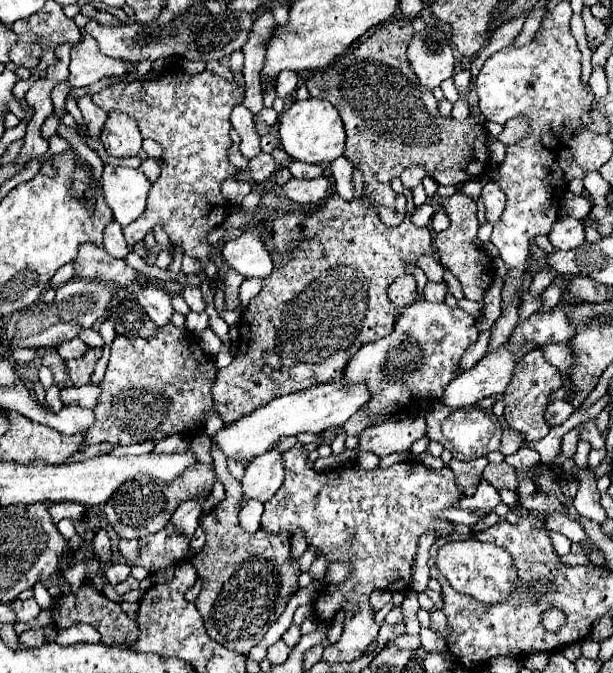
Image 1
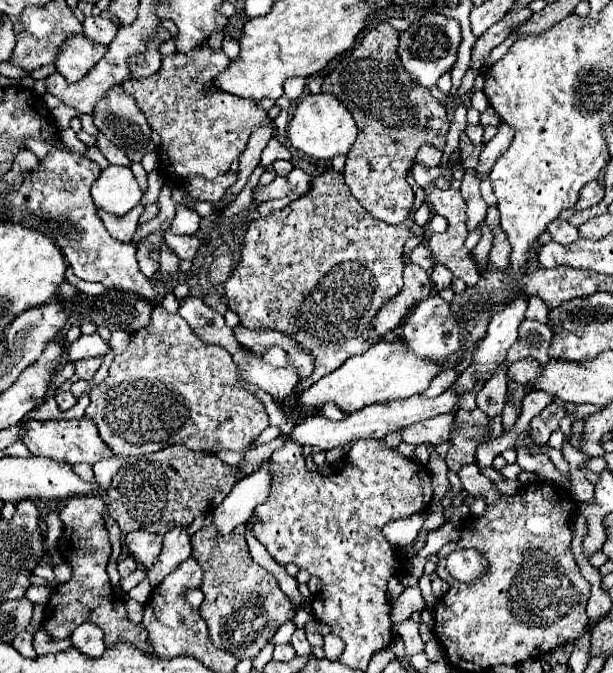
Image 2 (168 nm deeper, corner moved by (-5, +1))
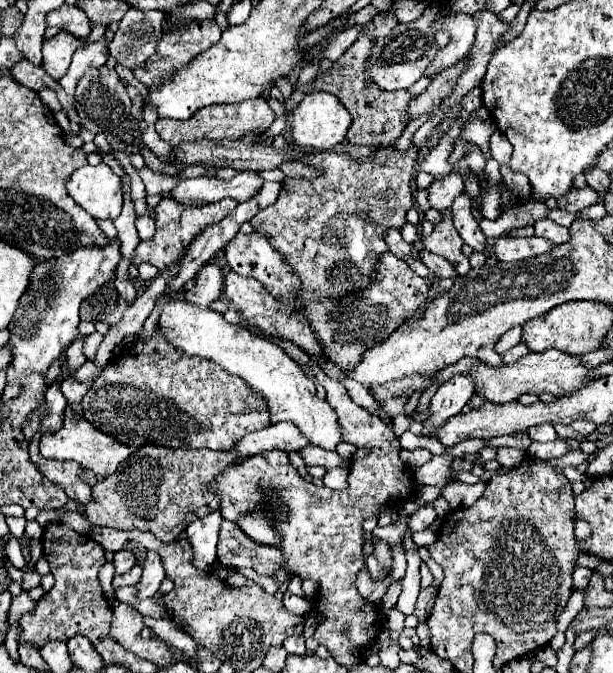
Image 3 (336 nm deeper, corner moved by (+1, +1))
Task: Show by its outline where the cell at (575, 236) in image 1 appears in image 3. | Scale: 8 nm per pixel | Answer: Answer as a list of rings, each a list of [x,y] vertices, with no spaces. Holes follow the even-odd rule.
[[[548,218],[538,220],[538,222],[534,224],[534,230],[536,230],[536,232],[534,232],[536,236],[542,236],[542,238],[554,242],[554,244],[564,244],[564,242],[570,240],[570,232],[568,232],[568,228],[560,226],[560,224],[556,224],[556,222],[548,220]]]

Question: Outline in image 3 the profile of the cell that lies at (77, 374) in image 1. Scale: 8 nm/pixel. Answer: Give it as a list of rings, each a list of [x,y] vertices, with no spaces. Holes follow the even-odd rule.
[[[80,338],[74,340],[74,342],[68,346],[68,350],[66,350],[68,368],[76,370],[76,368],[80,368],[80,366],[86,362],[86,358],[84,358],[84,354],[82,354],[82,346],[84,346],[84,342],[82,342]]]

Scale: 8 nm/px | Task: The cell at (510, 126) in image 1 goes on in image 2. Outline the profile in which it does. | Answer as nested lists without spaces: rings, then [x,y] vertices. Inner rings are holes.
[[[500,124],[500,126],[498,126],[498,134],[496,134],[490,142],[484,144],[484,150],[482,150],[482,154],[480,154],[480,164],[476,166],[476,174],[478,174],[480,180],[484,180],[484,178],[490,174],[496,158],[502,156],[502,154],[508,150],[508,146],[512,144],[512,138],[514,138],[512,126]]]

